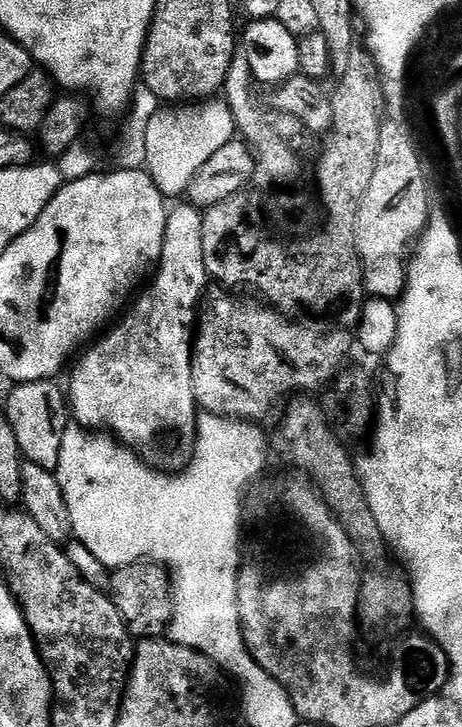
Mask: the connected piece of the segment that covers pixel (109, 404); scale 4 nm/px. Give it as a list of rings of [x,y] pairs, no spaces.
[[[187,202],[181,204],[181,208],[173,207],[168,213],[160,263],[147,285],[149,288],[144,293],[141,291],[135,297],[136,305],[134,300],[131,307],[119,317],[118,322],[113,323],[83,353],[85,356],[80,361],[77,359],[71,365],[72,377],[69,378],[68,384],[66,383],[66,399],[71,415],[79,427],[85,430],[103,430],[111,434],[124,447],[131,448],[145,464],[149,464],[158,472],[169,474],[183,472],[192,461],[196,449],[198,409],[192,381],[192,350],[198,313],[206,296],[204,287],[210,284],[202,254],[204,218],[201,209],[193,208]]]

